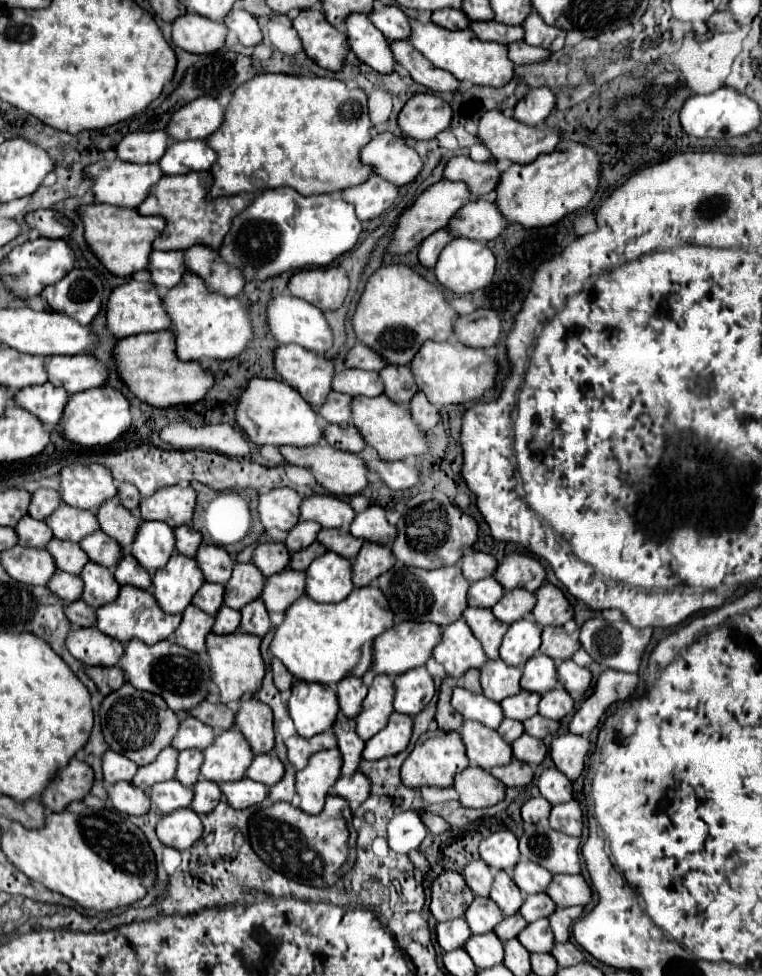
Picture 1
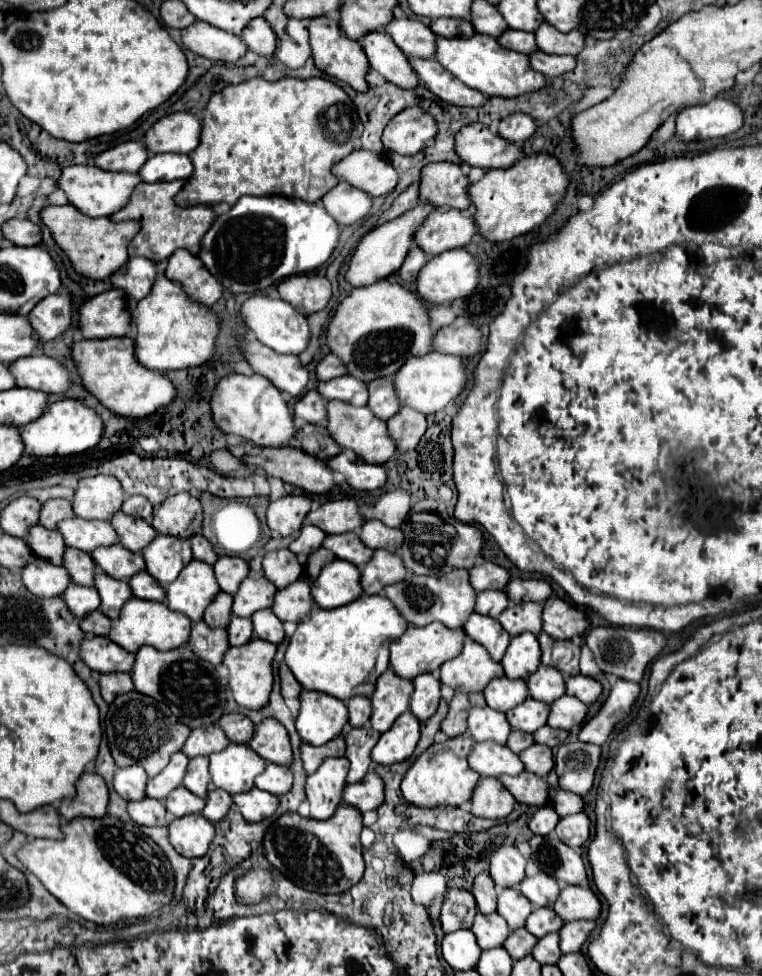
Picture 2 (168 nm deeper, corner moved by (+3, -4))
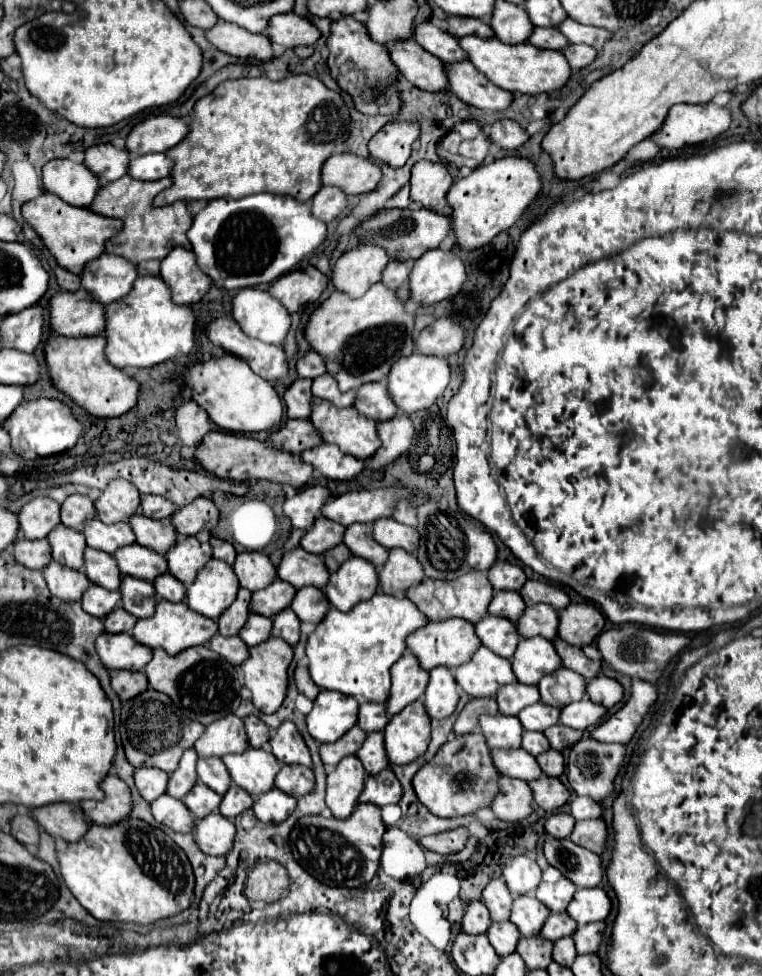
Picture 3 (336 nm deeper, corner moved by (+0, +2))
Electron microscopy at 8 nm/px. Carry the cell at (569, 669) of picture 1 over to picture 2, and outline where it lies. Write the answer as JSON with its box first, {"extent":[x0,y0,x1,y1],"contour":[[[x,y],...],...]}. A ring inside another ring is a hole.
{"extent":[566,674,602,704],"contour":[[[576,674],[576,676],[566,678],[566,694],[576,696],[576,698],[582,700],[584,704],[592,704],[592,702],[600,696],[600,692],[602,692],[600,682],[596,682],[596,680],[590,678],[590,676]]]}

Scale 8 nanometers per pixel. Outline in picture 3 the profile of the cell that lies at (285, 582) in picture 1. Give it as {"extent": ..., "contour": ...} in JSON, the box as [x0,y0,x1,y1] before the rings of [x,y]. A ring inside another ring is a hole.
{"extent":[291,586,331,624],"contour":[[[307,586],[307,588],[301,588],[295,594],[295,600],[293,600],[291,608],[301,618],[301,622],[319,624],[319,620],[323,620],[325,612],[331,608],[331,604],[321,590],[317,590],[313,586]]]}

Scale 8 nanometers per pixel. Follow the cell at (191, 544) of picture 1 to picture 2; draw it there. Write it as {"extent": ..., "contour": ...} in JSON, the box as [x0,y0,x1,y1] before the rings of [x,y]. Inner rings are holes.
{"extent":[190,534,218,564],"contour":[[[194,534],[194,536],[190,538],[190,544],[192,544],[192,558],[204,560],[206,564],[214,564],[214,562],[216,562],[218,554],[212,550],[210,542],[208,542],[202,534]]]}

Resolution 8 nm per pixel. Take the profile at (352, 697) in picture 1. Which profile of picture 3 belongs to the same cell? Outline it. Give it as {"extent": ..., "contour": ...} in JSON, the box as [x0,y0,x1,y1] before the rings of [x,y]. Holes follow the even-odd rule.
{"extent":[359,704,389,732],"contour":[[[361,704],[359,708],[359,728],[365,732],[381,732],[389,724],[387,708],[383,704]]]}

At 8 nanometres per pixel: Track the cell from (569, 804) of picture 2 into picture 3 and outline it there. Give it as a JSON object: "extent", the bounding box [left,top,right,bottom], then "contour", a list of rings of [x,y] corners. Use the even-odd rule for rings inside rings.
{"extent":[569,796,603,820],"contour":[[[587,796],[573,798],[569,806],[571,806],[571,816],[577,818],[577,820],[591,820],[591,818],[601,818],[603,816],[601,806]]]}

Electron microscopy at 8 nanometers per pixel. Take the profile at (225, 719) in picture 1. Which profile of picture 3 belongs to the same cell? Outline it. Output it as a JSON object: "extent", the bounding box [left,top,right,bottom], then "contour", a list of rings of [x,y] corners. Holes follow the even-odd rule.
{"extent":[245,716,271,748],"contour":[[[247,716],[245,718],[245,728],[247,728],[247,736],[249,736],[249,744],[253,748],[263,748],[267,746],[267,740],[271,738],[267,724],[257,718],[257,716]]]}

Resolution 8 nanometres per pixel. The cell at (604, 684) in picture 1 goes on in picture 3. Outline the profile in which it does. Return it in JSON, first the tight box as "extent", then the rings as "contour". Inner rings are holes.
{"extent":[591,678,657,744],"contour":[[[635,678],[631,686],[631,698],[627,700],[627,704],[613,716],[609,716],[609,720],[605,720],[601,726],[597,726],[591,736],[599,742],[627,744],[635,736],[643,716],[649,712],[655,700],[657,700],[657,686]]]}

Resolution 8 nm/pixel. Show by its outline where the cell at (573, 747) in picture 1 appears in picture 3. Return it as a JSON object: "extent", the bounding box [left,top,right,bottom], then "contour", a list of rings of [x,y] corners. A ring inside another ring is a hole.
{"extent":[567,738,625,802],"contour":[[[583,738],[581,742],[577,742],[571,748],[569,764],[567,764],[567,778],[569,778],[573,792],[577,796],[589,796],[597,802],[611,796],[615,790],[615,776],[621,770],[623,758],[625,758],[623,744],[603,744],[603,742],[597,742],[593,738]]]}

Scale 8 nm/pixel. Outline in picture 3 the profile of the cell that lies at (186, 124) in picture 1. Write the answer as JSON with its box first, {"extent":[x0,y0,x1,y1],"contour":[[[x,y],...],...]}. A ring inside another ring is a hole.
{"extent":[125,116,187,156],"contour":[[[151,116],[137,124],[125,142],[131,156],[147,152],[167,152],[187,136],[187,124],[175,116]]]}

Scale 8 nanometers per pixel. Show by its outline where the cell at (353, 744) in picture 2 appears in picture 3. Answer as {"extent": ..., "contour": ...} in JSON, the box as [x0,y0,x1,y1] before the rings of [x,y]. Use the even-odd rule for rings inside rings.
{"extent":[357,732,389,774],"contour":[[[371,732],[367,734],[361,750],[357,752],[357,758],[363,762],[367,774],[379,774],[379,770],[389,766],[385,744],[383,744],[383,732]]]}

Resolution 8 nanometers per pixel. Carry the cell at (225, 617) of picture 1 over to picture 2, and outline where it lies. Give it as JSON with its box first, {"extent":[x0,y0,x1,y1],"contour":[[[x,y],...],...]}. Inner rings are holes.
{"extent":[226,616,252,646],"contour":[[[232,616],[226,630],[228,630],[230,646],[242,646],[252,638],[252,622],[250,622],[250,618]]]}

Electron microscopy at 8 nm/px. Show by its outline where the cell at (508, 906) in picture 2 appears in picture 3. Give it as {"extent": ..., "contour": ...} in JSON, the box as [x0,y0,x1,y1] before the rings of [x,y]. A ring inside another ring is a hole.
{"extent":[511,894,549,936],"contour":[[[523,894],[513,902],[511,922],[519,928],[521,936],[539,936],[543,920],[547,920],[549,914],[549,908],[541,904],[533,894]]]}

